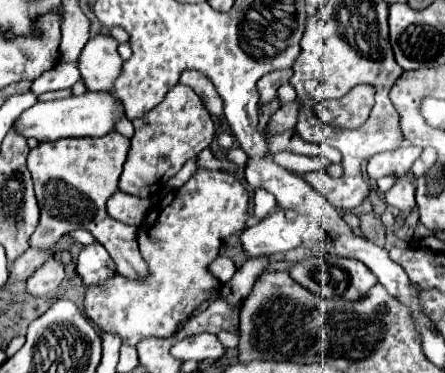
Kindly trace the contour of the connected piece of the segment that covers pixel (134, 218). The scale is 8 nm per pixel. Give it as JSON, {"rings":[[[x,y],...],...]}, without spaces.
{"rings":[[[117,191],[109,197],[107,201],[107,211],[113,219],[121,221],[121,223],[129,223],[129,225],[141,225],[141,221],[145,221],[149,209],[153,207],[153,203],[123,191]]]}

